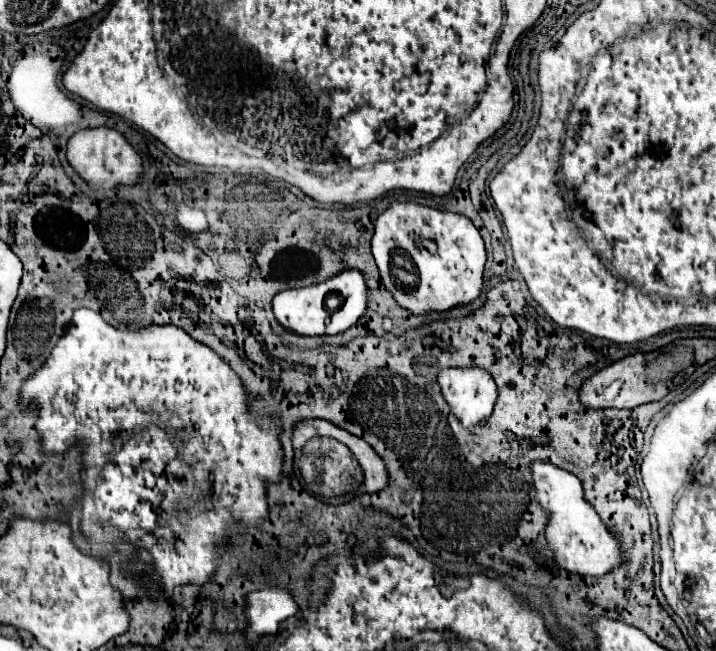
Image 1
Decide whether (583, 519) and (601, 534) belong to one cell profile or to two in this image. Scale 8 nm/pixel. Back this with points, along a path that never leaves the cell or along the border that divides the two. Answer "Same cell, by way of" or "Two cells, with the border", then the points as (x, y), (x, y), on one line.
Same cell, by way of (593, 524)

